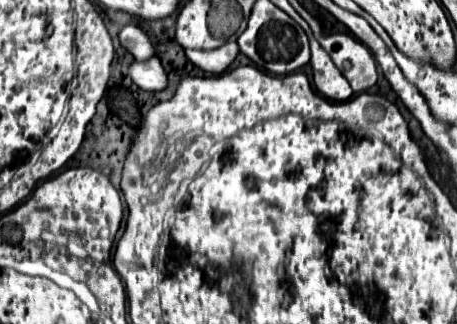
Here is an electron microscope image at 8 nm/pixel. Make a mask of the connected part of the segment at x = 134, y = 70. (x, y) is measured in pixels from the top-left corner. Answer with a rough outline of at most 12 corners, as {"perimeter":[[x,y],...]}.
{"perimeter":[[159,58],[135,60],[129,68],[133,82],[149,92],[167,86]]}

